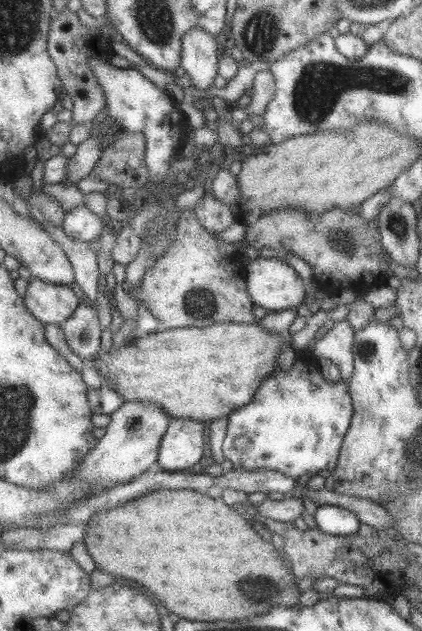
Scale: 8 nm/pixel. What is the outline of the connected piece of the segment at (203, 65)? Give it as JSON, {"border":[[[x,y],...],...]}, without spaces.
{"border":[[[190,28],[180,38],[180,66],[189,76],[191,86],[206,90],[217,75],[215,40],[202,28]]]}

